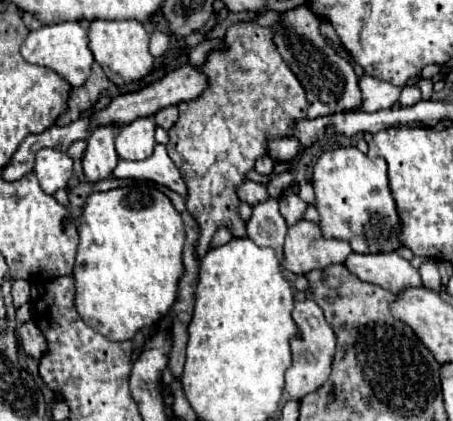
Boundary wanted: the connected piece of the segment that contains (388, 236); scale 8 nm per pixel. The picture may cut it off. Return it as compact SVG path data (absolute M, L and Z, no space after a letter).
M357 147L323 153L313 169L313 189L325 239L345 239L355 253L395 253L401 247L401 217L391 195L385 159L369 159Z

